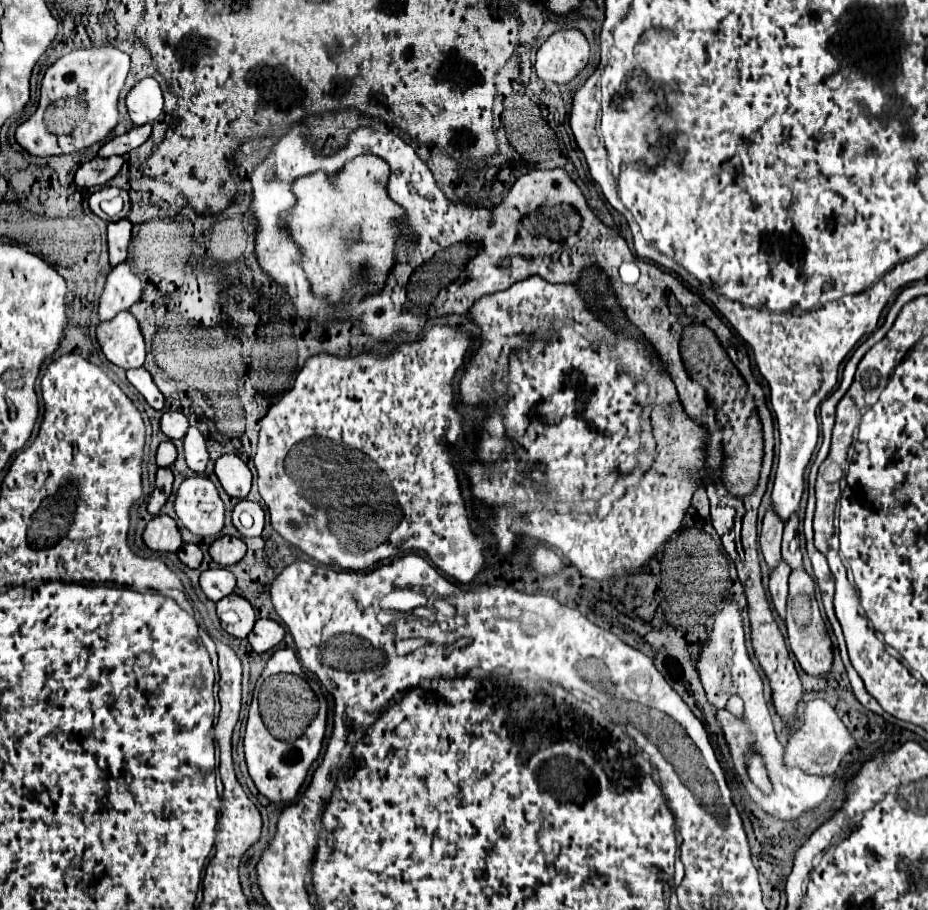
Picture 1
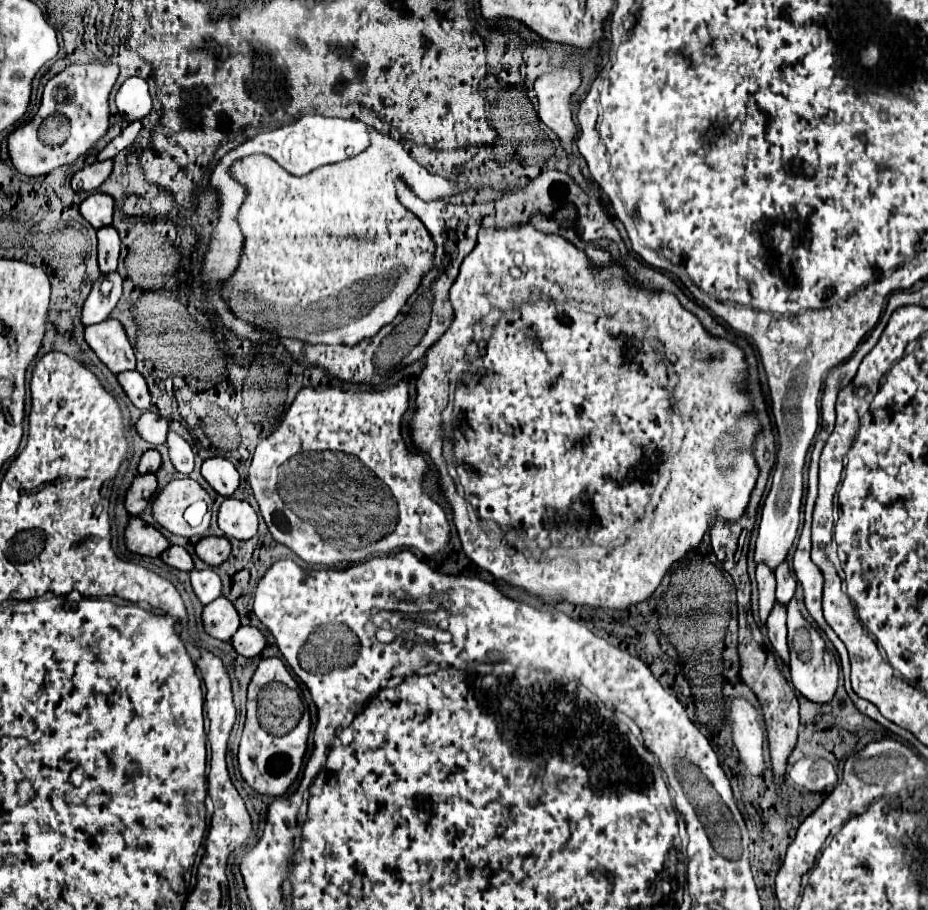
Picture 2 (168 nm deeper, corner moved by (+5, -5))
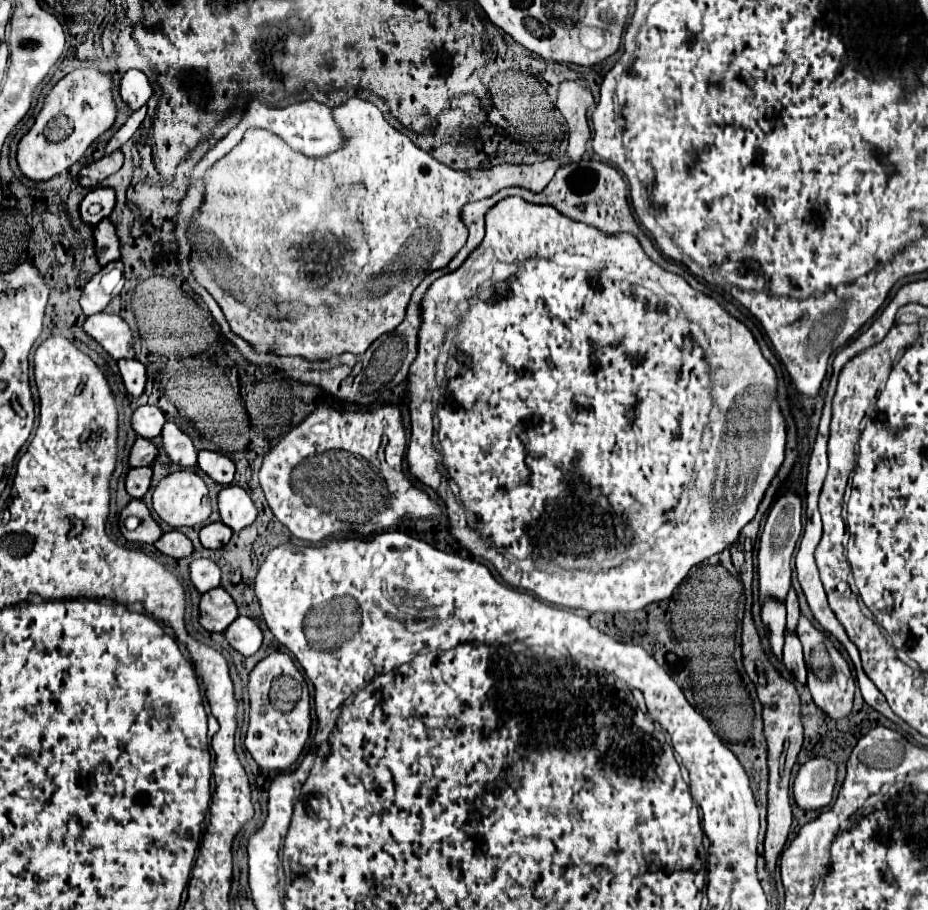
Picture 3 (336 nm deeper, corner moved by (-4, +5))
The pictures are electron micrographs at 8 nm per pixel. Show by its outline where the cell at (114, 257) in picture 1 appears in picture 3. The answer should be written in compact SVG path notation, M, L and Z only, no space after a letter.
M103 219L99 225L95 225L95 241L97 241L97 257L101 265L107 265L121 257L117 229L111 219Z

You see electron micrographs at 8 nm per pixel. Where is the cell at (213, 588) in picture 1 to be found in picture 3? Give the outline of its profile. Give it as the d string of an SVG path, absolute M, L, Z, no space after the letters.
M195 559L189 565L189 575L191 575L193 585L201 593L207 593L207 591L211 591L211 589L221 585L221 569L211 559Z

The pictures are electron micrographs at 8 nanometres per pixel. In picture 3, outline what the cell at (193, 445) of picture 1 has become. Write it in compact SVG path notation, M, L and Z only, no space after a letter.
M167 421L163 431L163 447L169 459L181 467L195 467L197 465L197 449L187 433L183 433L173 421Z

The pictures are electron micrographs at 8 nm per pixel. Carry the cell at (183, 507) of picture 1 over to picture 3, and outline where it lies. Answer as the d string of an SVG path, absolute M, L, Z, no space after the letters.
M181 469L175 471L171 475L167 475L153 491L153 509L157 511L157 515L169 523L171 527L179 529L183 525L201 525L207 521L207 517L211 515L211 507L203 505L203 497L207 497L207 485L205 481L189 469Z

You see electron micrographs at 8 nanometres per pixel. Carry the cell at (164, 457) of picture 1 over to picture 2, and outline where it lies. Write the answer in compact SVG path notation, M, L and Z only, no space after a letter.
M148 449L142 453L140 457L140 463L138 463L138 473L156 473L158 467L160 467L162 459L160 459L160 453L156 449Z

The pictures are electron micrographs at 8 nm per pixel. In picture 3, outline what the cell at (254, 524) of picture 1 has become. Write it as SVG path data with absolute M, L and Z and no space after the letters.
M229 485L219 491L219 513L221 513L221 521L233 531L241 531L253 525L259 515L247 491L237 485Z

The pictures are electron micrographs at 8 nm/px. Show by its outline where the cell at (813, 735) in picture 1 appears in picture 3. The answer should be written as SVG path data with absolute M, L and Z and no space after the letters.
M815 757L801 765L795 783L795 803L801 809L823 809L831 803L837 781L837 765L827 757Z

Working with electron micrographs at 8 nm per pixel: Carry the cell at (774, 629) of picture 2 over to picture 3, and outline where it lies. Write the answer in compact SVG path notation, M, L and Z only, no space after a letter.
M785 631L785 647L783 647L783 663L785 667L795 675L797 681L805 683L805 661L803 661L803 651L797 635L793 631Z

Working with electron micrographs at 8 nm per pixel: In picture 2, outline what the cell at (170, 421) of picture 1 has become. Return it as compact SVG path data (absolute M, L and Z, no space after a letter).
M146 411L136 423L134 423L138 435L150 443L150 445L158 445L166 441L166 433L168 433L168 421L164 417L160 417L158 413Z

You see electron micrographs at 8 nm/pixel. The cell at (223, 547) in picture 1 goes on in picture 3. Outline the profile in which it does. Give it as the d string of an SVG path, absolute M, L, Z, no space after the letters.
M209 523L201 529L199 533L199 539L201 539L201 545L207 547L207 549L221 549L229 543L233 531L223 525L223 523Z

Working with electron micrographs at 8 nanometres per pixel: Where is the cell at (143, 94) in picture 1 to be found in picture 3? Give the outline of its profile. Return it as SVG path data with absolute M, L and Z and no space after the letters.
M129 69L123 79L121 79L121 85L119 85L119 93L123 97L123 101L133 109L141 109L153 95L153 87L147 79L147 75L143 71L137 71L137 69Z

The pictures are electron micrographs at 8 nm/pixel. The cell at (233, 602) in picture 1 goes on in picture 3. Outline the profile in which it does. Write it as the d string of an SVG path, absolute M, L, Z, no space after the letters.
M215 587L207 593L203 593L199 611L201 611L199 623L207 631L225 631L239 615L237 603L223 587Z

